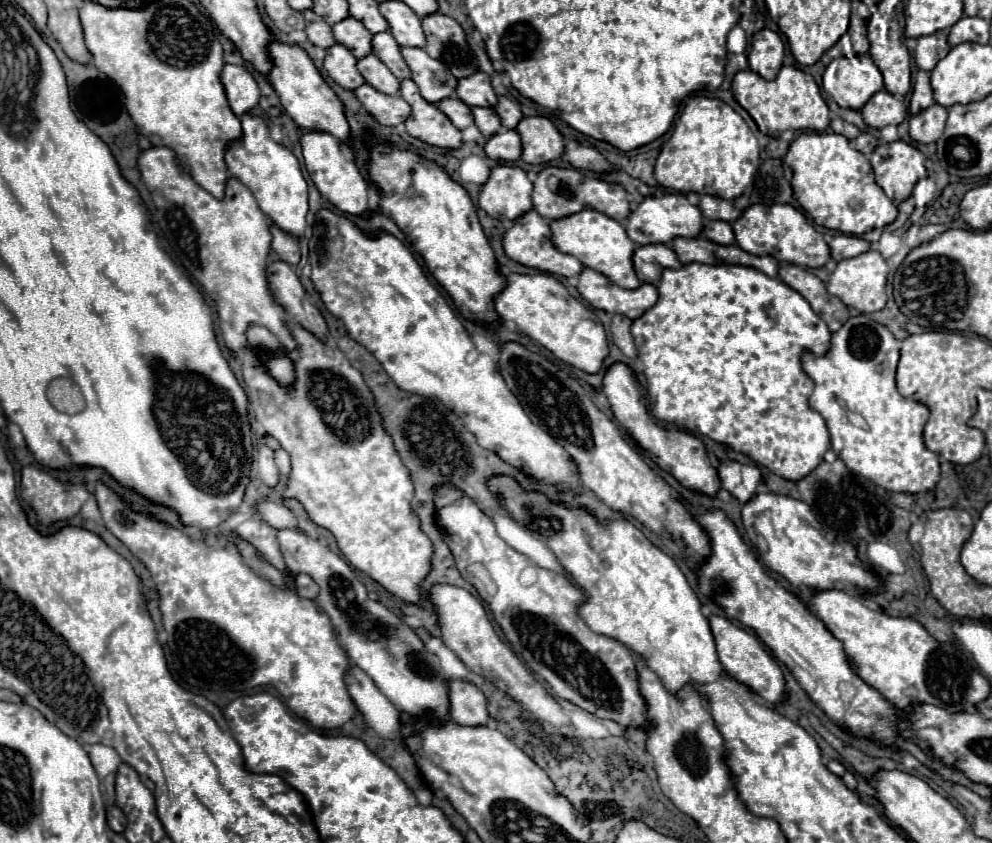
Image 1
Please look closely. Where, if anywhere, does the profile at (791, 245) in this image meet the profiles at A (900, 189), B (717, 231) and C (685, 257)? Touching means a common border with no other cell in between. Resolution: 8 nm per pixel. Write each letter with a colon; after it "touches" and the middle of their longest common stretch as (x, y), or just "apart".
A: apart
B: touches (732, 232)
C: touches (756, 254)

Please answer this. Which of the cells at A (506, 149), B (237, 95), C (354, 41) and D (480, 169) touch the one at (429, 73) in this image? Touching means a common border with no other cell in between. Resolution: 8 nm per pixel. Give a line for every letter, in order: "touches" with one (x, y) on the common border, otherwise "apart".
A: apart
B: apart
C: apart
D: apart

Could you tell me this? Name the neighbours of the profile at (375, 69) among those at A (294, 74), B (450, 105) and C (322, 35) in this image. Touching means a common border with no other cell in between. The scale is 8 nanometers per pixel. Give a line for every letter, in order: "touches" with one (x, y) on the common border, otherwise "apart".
A: apart
B: apart
C: apart

